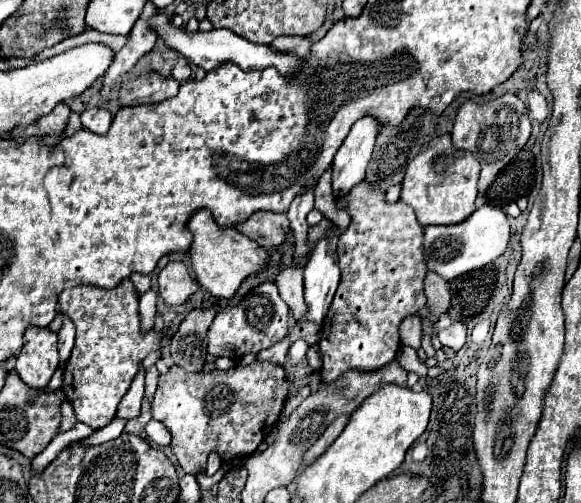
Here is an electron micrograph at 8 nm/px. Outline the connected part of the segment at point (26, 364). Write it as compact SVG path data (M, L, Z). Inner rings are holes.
M30 327L24 333L24 347L16 359L18 377L34 391L46 389L58 361L58 335L50 329Z

